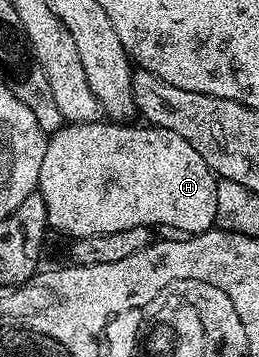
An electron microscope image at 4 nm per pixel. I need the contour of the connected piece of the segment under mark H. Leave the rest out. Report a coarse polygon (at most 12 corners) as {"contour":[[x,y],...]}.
{"contour":[[66,123],[37,190],[69,238],[216,224],[178,131]]}

